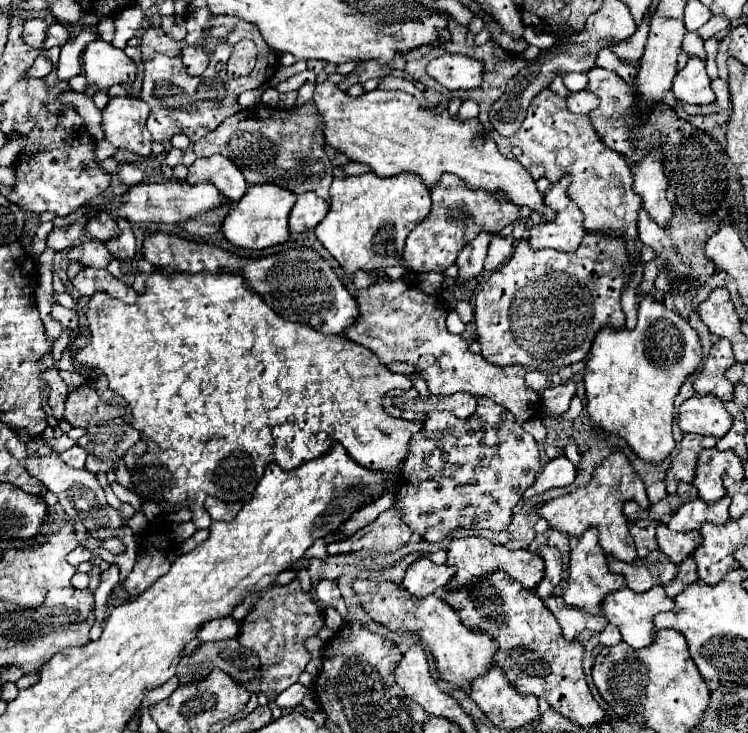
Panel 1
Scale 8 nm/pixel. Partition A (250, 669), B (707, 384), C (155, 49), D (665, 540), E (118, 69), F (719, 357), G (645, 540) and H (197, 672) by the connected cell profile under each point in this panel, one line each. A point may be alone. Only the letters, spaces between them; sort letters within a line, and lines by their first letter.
A H
B F
C
D
E
G

